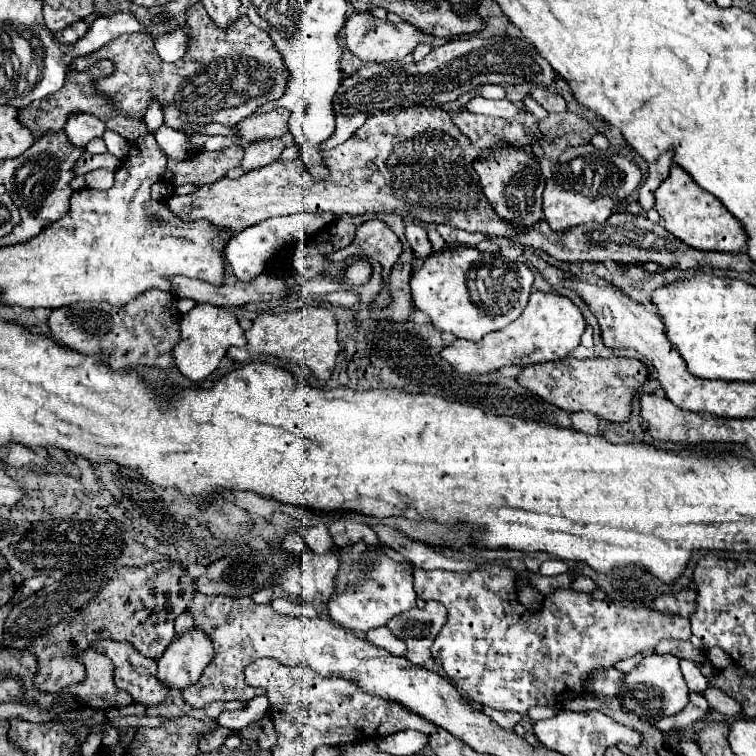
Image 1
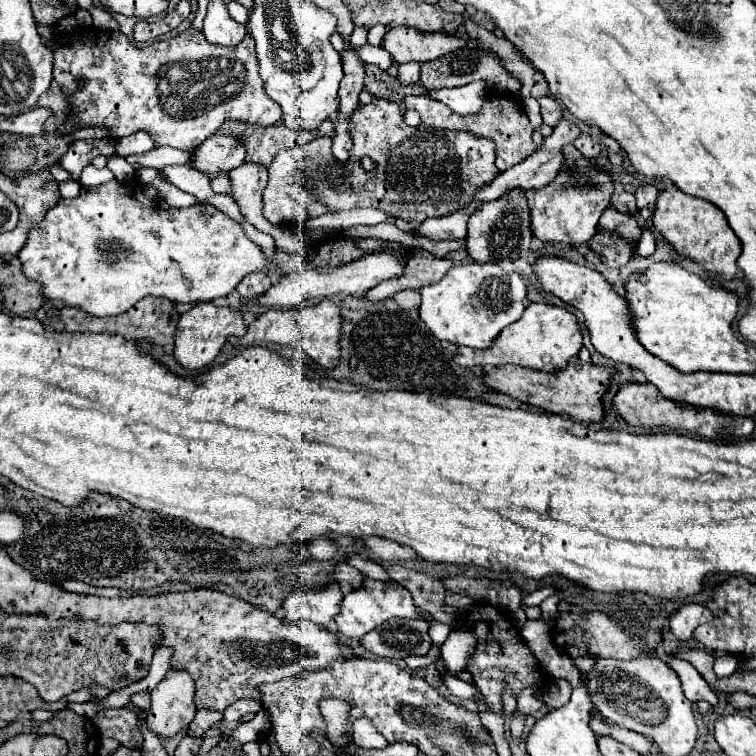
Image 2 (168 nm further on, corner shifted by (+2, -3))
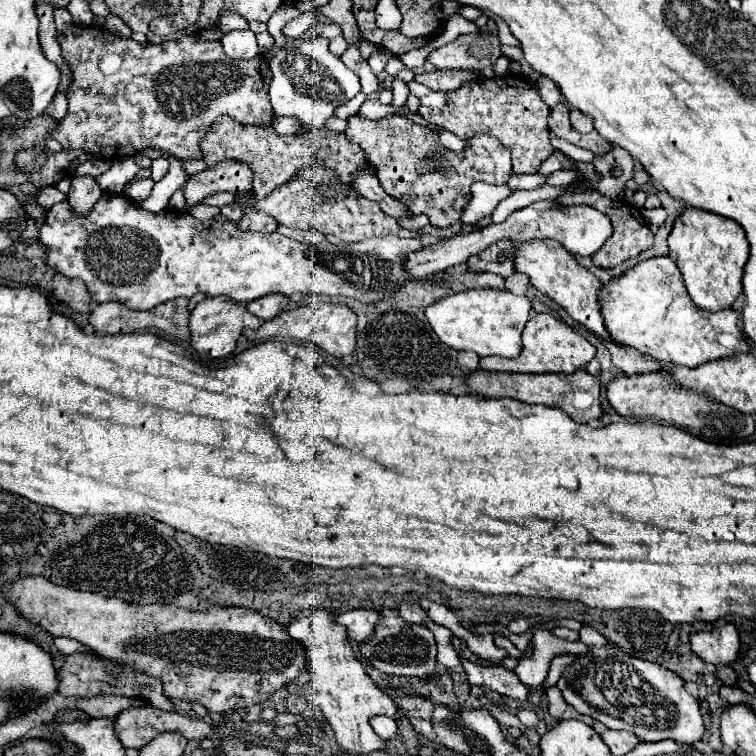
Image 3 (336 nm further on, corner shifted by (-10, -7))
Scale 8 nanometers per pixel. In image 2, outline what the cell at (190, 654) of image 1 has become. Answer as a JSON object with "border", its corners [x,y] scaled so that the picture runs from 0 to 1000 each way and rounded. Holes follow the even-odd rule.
{"border":[[[225,886],[209,910],[198,915],[201,937],[193,947],[193,960],[209,976],[228,976],[246,963],[257,944],[257,902],[249,892]]]}

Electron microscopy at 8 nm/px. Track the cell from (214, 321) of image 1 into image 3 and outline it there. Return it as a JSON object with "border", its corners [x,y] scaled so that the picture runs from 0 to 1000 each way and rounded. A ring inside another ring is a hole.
{"border":[[[272,394],[259,402],[259,407],[251,415],[251,455],[259,466],[272,468],[278,474],[296,474],[312,460],[312,450],[317,447],[323,434],[341,437],[344,421],[331,415],[323,402],[302,399],[302,394]]]}

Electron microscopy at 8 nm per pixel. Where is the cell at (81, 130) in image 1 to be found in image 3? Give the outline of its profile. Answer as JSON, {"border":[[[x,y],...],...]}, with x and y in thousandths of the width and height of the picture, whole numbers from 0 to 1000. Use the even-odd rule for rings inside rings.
{"border":[[[98,233],[95,235],[90,267],[103,283],[116,283],[132,259],[135,259],[135,251],[132,251],[127,235],[122,235],[122,233]]]}

